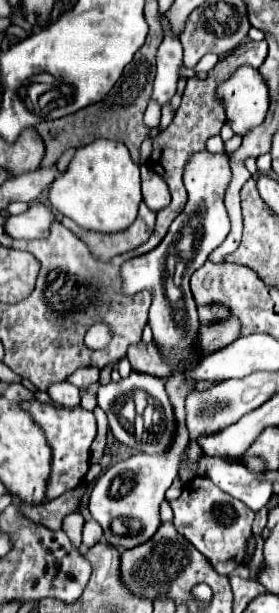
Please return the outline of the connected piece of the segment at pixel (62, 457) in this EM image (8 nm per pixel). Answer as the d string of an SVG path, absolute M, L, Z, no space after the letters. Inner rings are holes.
M39 400L23 402L23 408L33 416L33 420L43 428L49 446L53 448L53 470L47 486L47 502L59 498L63 492L67 492L73 486L79 486L89 470L89 448L97 434L95 414L91 410L85 410L81 404L75 410L57 410L49 404L43 404Z

